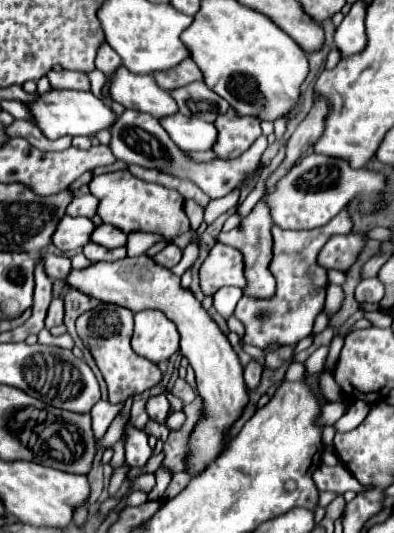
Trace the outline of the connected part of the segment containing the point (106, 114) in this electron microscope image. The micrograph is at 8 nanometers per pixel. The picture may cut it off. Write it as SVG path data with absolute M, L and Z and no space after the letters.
M53 89L45 95L41 95L35 103L29 105L33 117L35 117L35 125L49 137L49 139L57 139L63 135L85 135L91 137L103 129L113 127L113 121L117 121L117 115L113 113L113 109L103 103L99 97L95 97L91 91L59 91Z

